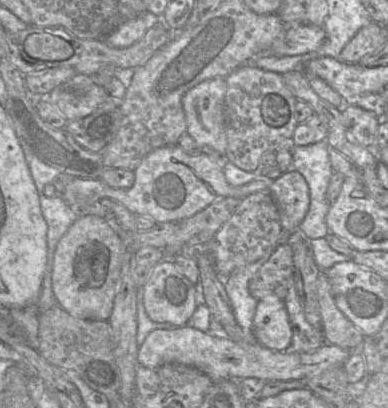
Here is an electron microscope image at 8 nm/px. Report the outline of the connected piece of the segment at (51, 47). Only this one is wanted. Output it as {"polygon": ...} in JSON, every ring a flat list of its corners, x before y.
{"polygon":[[31,34,24,42,24,52,41,61,64,61,74,54,71,42,50,34]]}

